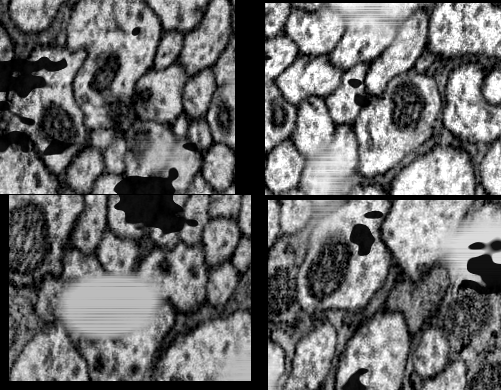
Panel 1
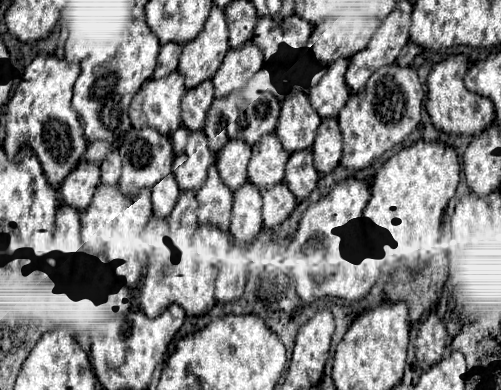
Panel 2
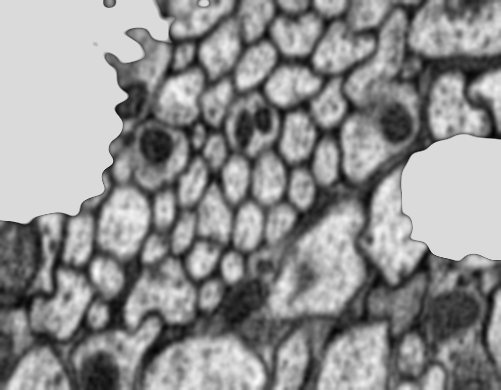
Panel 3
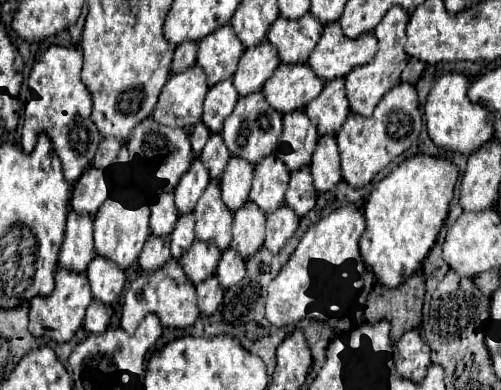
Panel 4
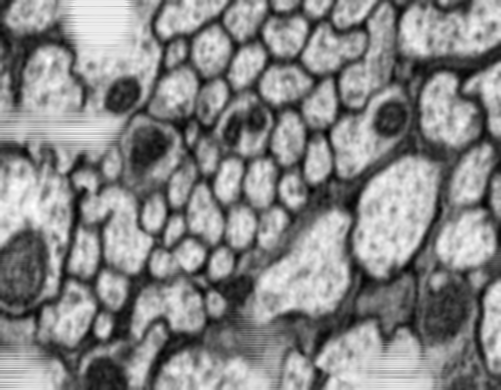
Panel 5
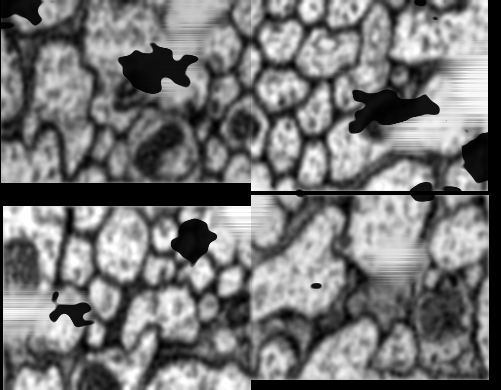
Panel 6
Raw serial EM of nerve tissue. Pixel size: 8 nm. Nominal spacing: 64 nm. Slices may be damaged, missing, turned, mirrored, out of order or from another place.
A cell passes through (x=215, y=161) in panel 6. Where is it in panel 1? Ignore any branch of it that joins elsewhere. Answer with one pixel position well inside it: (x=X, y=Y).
(x=199, y=131)

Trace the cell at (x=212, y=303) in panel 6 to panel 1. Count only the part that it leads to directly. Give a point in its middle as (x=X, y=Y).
(x=223, y=281)

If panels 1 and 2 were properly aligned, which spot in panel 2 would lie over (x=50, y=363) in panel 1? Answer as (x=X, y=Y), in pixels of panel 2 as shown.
(x=59, y=363)

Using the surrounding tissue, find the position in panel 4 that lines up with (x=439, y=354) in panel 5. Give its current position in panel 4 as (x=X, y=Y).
(x=448, y=360)

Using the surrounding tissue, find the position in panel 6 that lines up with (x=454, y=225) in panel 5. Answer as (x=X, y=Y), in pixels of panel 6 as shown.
(x=451, y=220)

